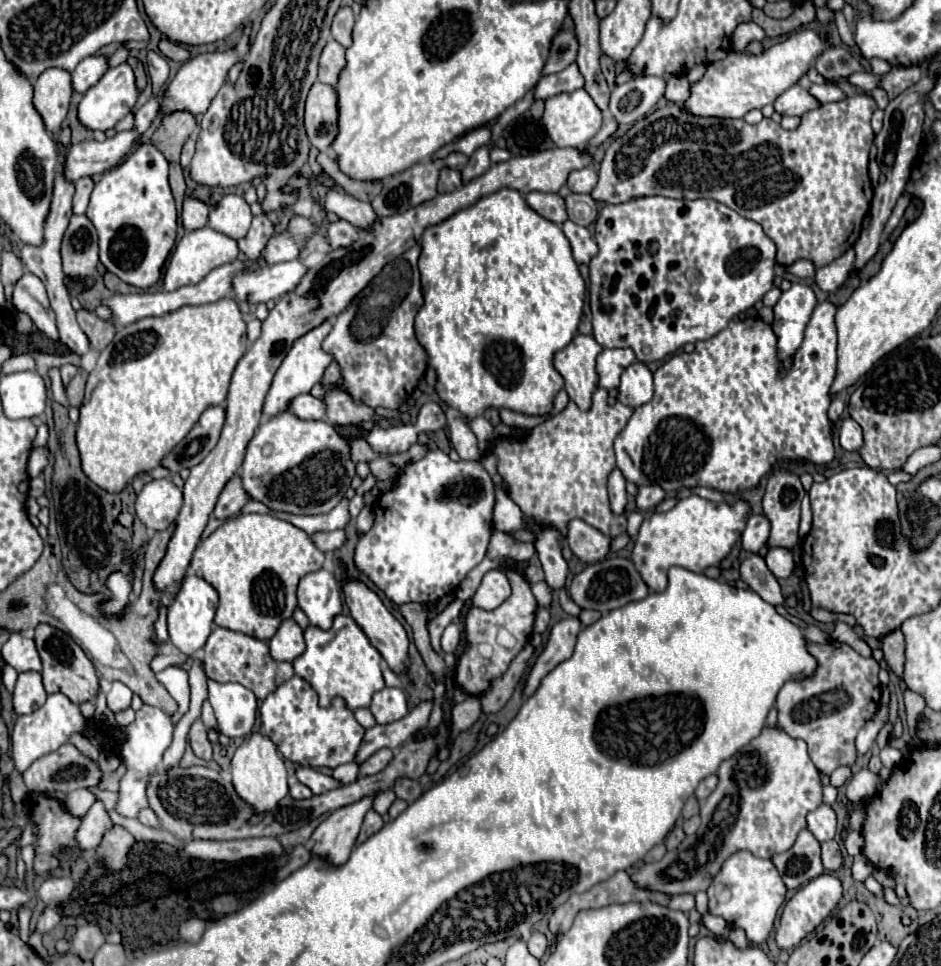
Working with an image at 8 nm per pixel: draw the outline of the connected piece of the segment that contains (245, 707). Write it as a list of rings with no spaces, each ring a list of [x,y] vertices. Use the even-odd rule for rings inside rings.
[[[208,679],[208,699],[214,707],[220,733],[246,737],[256,723],[256,697],[240,683],[218,683]]]

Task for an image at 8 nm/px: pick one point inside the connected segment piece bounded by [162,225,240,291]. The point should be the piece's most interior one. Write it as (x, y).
(198, 252)

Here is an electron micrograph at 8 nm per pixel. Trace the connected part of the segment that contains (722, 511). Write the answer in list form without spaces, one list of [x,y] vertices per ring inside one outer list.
[[[698,495],[680,499],[666,513],[652,513],[644,517],[640,533],[634,541],[632,563],[642,575],[644,583],[652,591],[664,591],[668,583],[668,569],[678,565],[694,573],[704,573],[708,567],[716,567],[726,559],[732,545],[740,537],[746,523],[748,505],[738,501],[736,505],[712,503]]]

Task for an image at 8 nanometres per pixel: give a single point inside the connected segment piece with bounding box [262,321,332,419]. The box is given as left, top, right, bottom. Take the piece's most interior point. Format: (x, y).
(304, 366)

